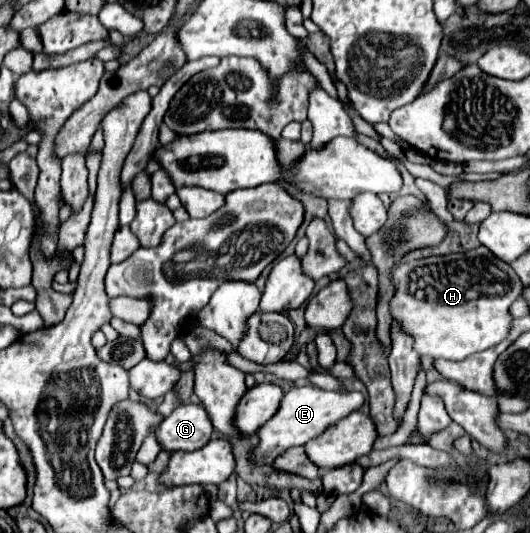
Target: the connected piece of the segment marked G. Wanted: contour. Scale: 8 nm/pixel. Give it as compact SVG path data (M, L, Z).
M201 404L177 406L155 430L157 442L167 452L197 450L209 442L213 424Z

